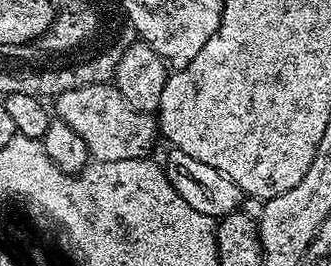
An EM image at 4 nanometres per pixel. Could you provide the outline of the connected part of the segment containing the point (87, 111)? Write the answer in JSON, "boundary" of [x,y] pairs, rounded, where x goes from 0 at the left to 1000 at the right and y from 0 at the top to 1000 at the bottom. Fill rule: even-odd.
{"boundary":[[[344,316],[233,327],[199,338],[163,368],[163,421],[175,451],[208,462],[245,523],[257,523],[263,571],[290,605],[441,594],[468,545],[474,455],[453,425],[396,410]]]}

